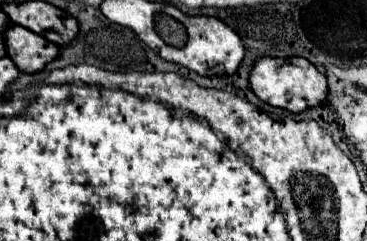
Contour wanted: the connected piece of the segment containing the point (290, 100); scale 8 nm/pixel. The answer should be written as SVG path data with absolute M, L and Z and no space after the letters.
M262 58L254 64L250 74L250 86L254 94L270 106L284 108L292 114L300 114L308 108L316 108L328 98L328 82L322 72L316 70L306 58Z

